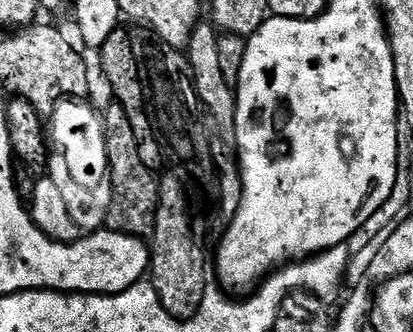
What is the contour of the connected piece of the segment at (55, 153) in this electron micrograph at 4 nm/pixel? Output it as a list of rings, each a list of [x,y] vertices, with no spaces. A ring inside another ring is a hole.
[[[61,99],[53,110],[50,116],[52,145],[49,149],[48,176],[57,185],[70,216],[80,230],[95,232],[107,223],[112,181],[108,175],[103,117],[88,104]]]

